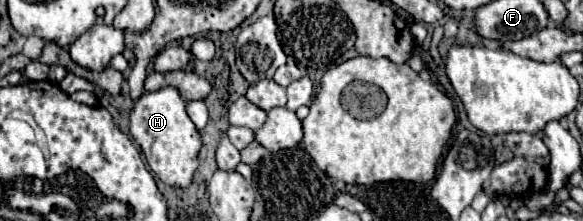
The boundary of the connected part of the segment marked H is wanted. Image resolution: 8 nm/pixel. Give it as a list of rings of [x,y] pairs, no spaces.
[[[163,87],[157,91],[143,91],[135,101],[129,115],[129,131],[137,145],[141,147],[151,171],[165,183],[173,187],[189,187],[193,173],[197,169],[197,153],[201,149],[201,137],[191,119],[185,113],[185,101],[173,87]]]

